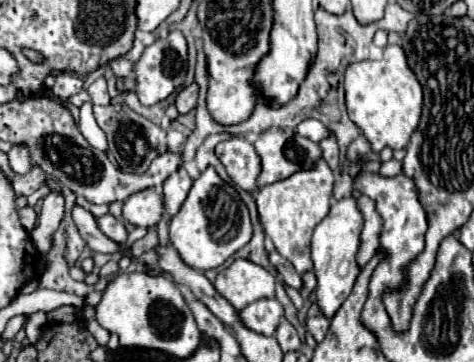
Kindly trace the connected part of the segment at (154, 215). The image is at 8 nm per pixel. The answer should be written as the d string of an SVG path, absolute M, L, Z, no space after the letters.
M153 188L131 194L123 204L123 220L135 226L143 226L143 228L157 226L163 214L165 214L163 196Z

